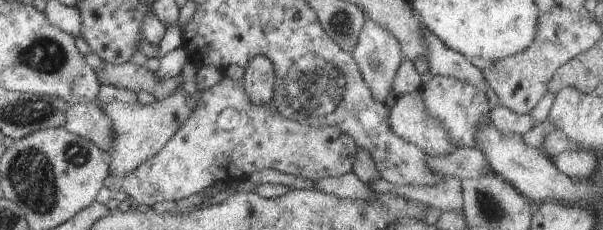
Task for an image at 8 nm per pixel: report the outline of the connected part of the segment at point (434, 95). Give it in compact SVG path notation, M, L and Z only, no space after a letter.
M434 75L433 79L424 84L420 89L425 102L425 109L442 121L450 135L451 141L457 147L476 147L475 132L480 123L490 121L490 107L486 93L470 86L467 82L459 81L454 77Z

